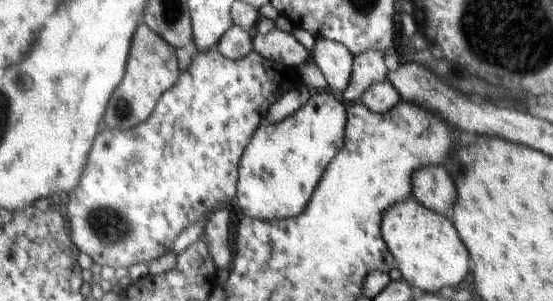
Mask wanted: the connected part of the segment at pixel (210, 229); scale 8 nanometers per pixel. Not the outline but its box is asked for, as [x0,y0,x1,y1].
[201,206,233,268]

